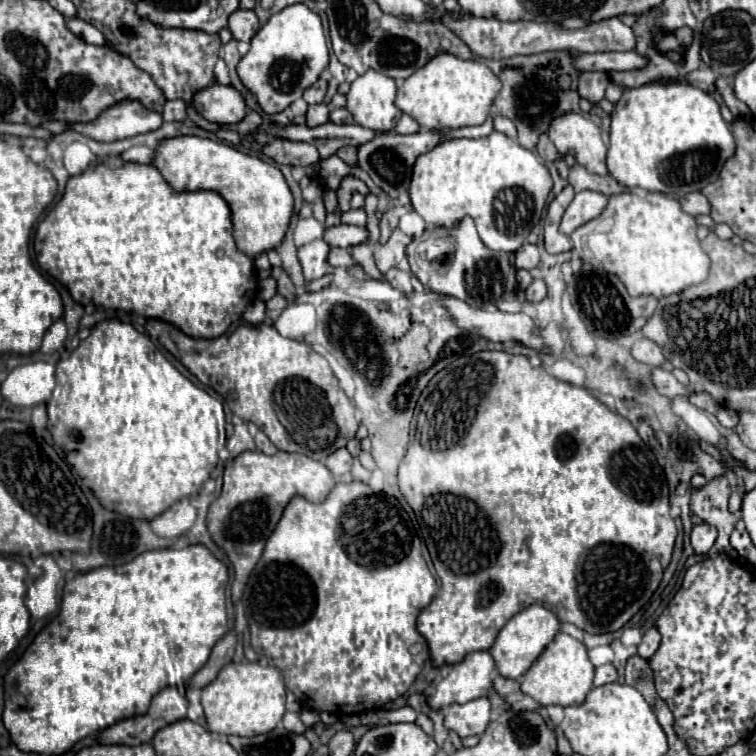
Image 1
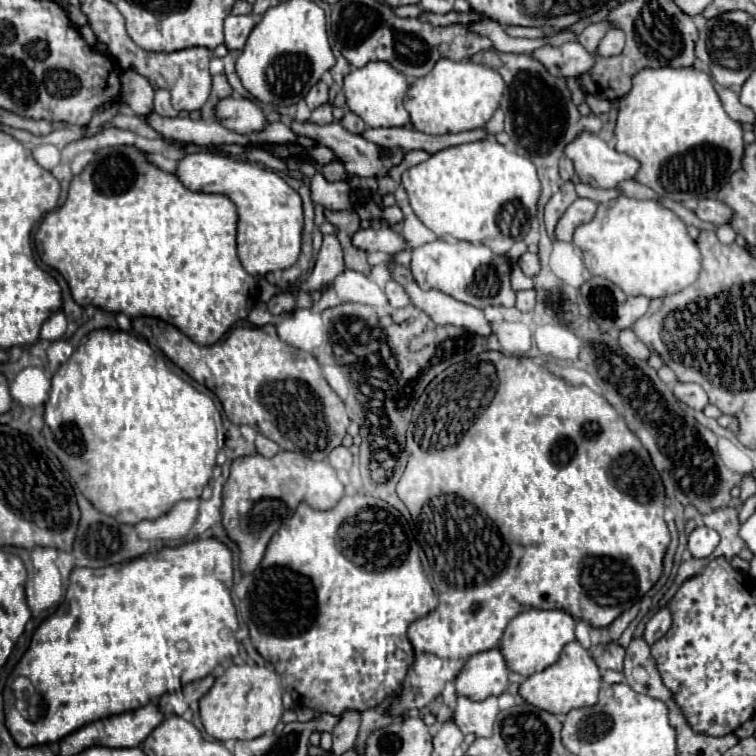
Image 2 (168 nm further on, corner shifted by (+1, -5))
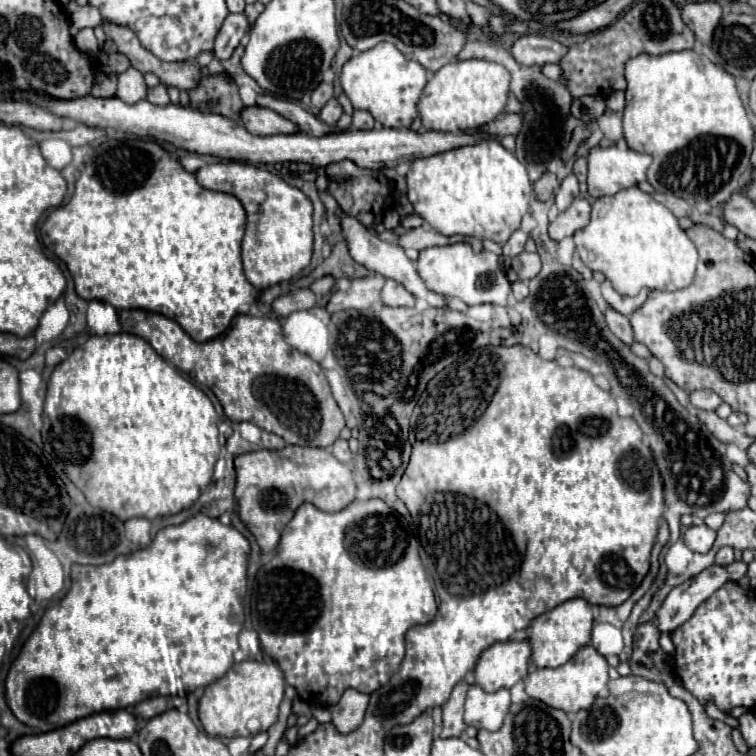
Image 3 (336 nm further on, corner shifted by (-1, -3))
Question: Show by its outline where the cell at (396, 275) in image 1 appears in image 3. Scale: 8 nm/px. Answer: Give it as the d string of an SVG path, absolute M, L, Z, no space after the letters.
M386 279L380 297L382 303L388 307L414 307L414 295L408 293L400 283L392 279Z

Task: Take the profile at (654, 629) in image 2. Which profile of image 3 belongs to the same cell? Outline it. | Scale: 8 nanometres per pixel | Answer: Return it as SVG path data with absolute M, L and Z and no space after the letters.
M734 561L730 565L712 565L696 577L684 581L666 597L666 601L658 609L658 629L672 633L692 617L700 603L704 603L712 593L716 593L724 583L738 581L740 577L744 577L746 571L748 565L744 561Z

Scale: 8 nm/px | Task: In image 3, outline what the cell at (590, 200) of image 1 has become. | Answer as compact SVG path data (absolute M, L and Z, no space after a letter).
M578 197L572 201L572 205L566 211L562 211L556 217L556 221L550 223L548 235L554 241L562 241L564 237L574 235L578 229L584 229L588 221L590 221L590 203Z

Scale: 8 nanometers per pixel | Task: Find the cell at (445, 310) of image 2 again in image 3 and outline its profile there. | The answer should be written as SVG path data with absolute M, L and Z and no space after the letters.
M340 213L338 219L340 219L340 225L342 225L344 241L348 243L350 255L352 255L352 259L354 259L356 263L364 265L364 267L370 269L370 271L380 273L380 275L386 277L386 279L394 279L394 281L402 283L414 297L418 297L418 299L426 299L426 301L428 301L430 305L434 305L434 307L444 307L444 305L446 305L446 297L442 297L442 295L438 295L438 293L432 293L430 289L424 287L422 277L418 275L414 263L406 257L404 249L400 249L398 245L390 245L390 243L382 241L372 229L368 229L366 225L362 225L356 217L352 217L352 215L348 215L348 213Z

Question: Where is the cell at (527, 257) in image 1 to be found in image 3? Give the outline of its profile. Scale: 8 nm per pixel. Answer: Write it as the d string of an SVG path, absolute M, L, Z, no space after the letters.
M522 251L512 259L512 269L522 281L528 281L540 273L540 257L538 253L526 253Z

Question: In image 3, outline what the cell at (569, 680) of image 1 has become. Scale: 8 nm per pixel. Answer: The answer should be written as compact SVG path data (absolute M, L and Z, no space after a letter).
M586 645L568 663L564 663L560 667L534 669L524 679L524 685L526 685L526 693L530 697L540 699L542 703L546 703L554 709L562 709L566 713L576 713L580 709L588 709L598 697L608 695L608 663L592 645Z

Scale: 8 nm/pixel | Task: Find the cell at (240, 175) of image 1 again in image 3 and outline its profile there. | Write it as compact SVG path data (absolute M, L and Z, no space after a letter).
M212 163L196 173L202 187L212 191L224 191L238 197L246 209L248 225L242 241L242 261L246 279L264 291L272 285L294 279L312 259L312 203L306 195L288 185L282 177L254 167L250 163Z

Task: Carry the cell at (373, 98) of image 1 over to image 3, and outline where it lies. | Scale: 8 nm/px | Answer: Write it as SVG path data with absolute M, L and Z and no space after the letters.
M378 43L368 51L356 53L344 63L340 75L344 93L352 101L354 109L370 111L376 123L394 129L408 129L418 117L416 105L420 101L426 81L428 71L420 63L406 59L392 43Z

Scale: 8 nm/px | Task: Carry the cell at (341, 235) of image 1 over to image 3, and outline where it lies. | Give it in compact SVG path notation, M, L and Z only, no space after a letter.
M418 227L418 229L412 229L404 235L400 235L400 247L408 249L426 249L426 247L432 247L432 245L452 245L452 243L458 243L458 241L468 241L472 243L472 249L474 251L482 251L482 241L476 239L476 237L462 237L462 235L452 235L452 237L446 237L430 227Z

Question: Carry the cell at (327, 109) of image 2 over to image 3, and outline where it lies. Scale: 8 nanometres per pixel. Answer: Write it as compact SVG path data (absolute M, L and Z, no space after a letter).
M330 99L330 101L324 105L324 109L318 113L318 119L324 121L326 125L336 125L336 121L340 119L342 113L344 113L344 111L342 111L340 103L338 103L336 99Z

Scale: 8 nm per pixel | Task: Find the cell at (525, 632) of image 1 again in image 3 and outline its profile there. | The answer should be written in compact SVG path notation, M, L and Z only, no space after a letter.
M584 599L564 601L562 605L554 607L552 611L536 617L528 629L528 639L532 643L532 663L536 667L560 667L560 665L564 665L572 655L576 655L578 649L582 649L590 643L592 623L594 623L592 605Z

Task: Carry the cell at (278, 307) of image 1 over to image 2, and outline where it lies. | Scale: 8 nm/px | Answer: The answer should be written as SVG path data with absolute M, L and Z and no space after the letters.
M280 293L280 295L274 295L274 297L268 301L268 309L270 309L272 315L288 313L294 305L296 305L296 299L294 299L292 293Z

